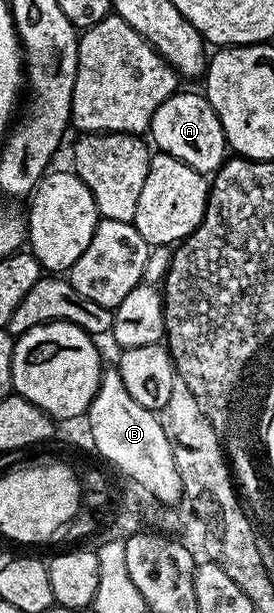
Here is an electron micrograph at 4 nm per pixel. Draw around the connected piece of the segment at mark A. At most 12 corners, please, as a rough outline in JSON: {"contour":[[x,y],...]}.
{"contour":[[175,92],[156,108],[149,141],[213,175],[228,158],[205,93]]}

